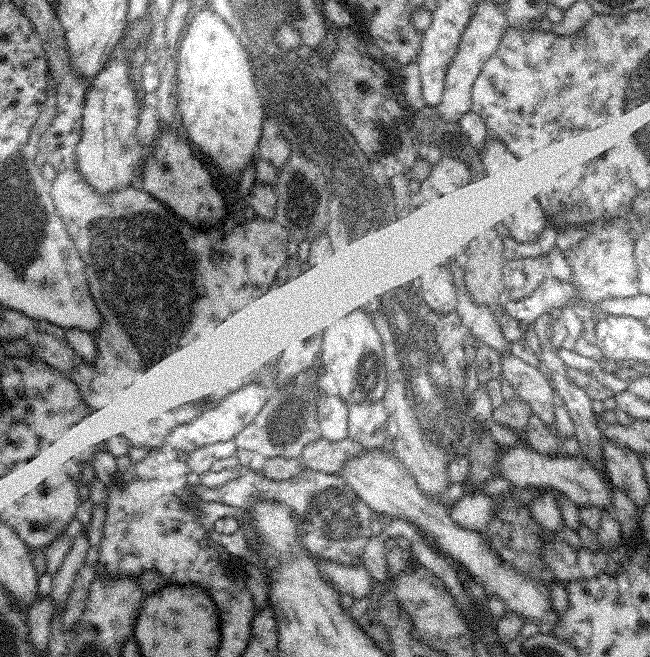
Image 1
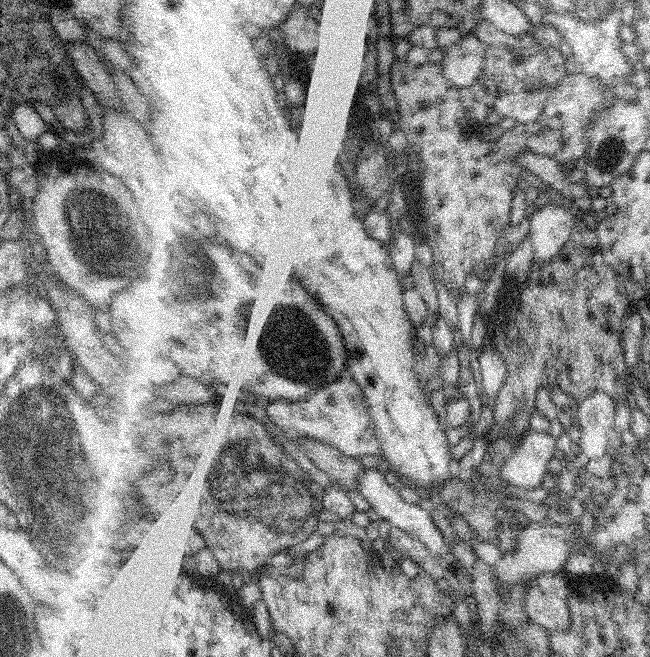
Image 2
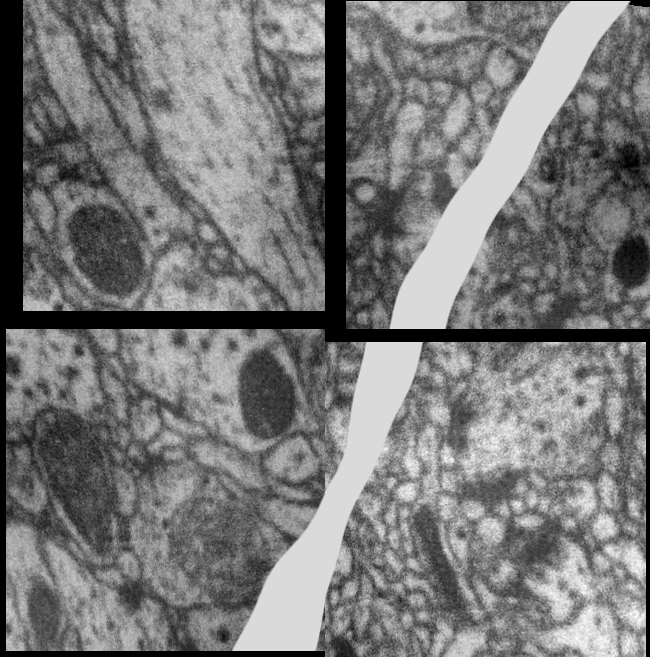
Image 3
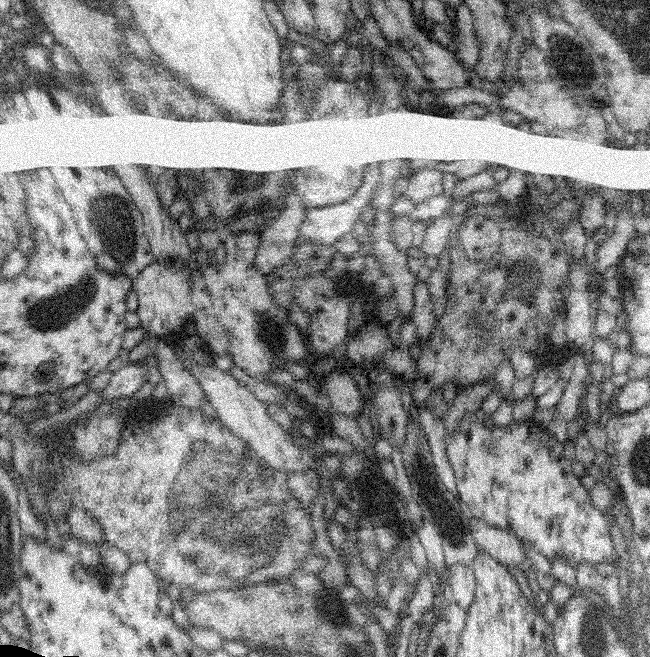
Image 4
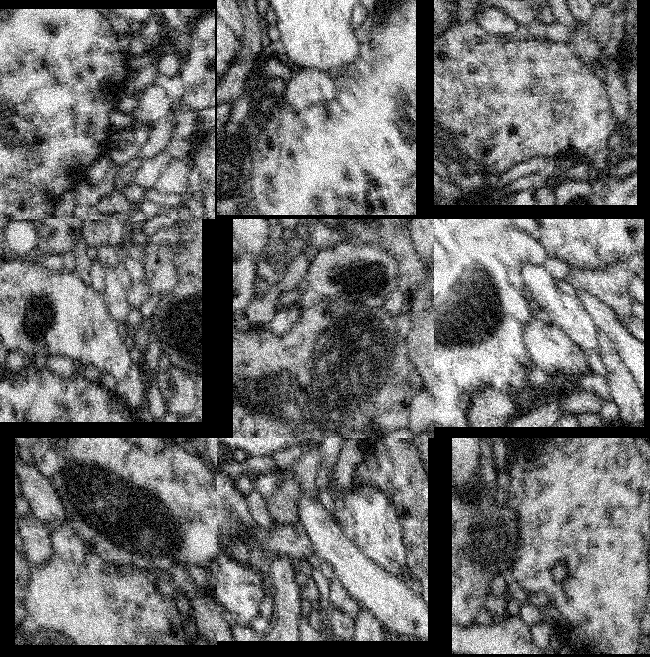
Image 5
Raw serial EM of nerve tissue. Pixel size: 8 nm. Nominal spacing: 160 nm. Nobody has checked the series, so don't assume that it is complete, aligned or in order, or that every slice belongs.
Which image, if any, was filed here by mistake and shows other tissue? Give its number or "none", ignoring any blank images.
1

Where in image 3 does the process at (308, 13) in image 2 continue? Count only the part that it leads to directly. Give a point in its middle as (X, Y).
(319, 82)

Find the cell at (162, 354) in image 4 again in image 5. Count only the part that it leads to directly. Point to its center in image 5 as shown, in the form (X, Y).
(553, 349)

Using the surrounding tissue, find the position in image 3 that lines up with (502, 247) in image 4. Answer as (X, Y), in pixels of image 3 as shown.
(511, 350)

